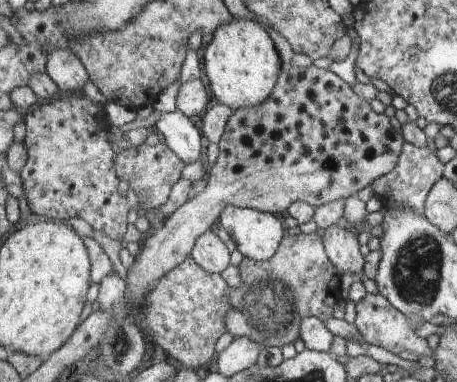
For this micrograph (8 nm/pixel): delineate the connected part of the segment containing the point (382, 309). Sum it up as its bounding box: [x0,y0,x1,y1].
[354,293,436,361]

